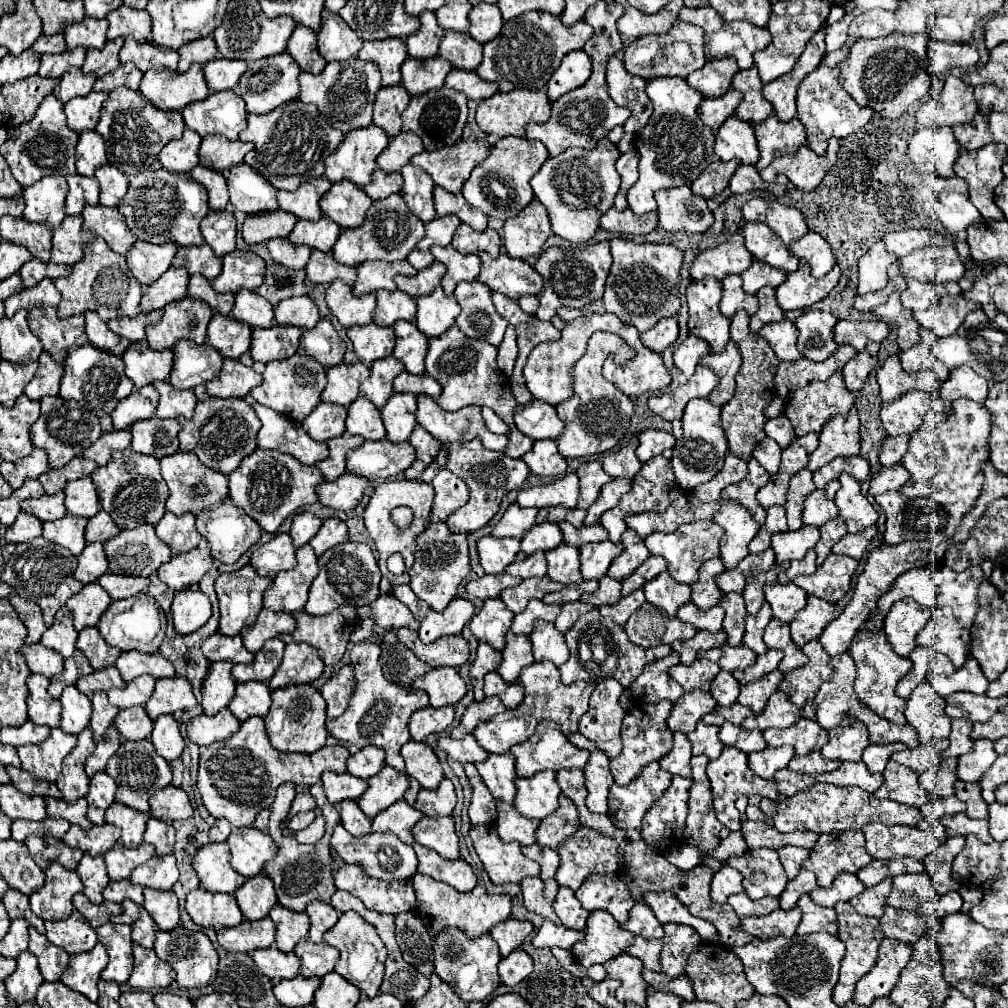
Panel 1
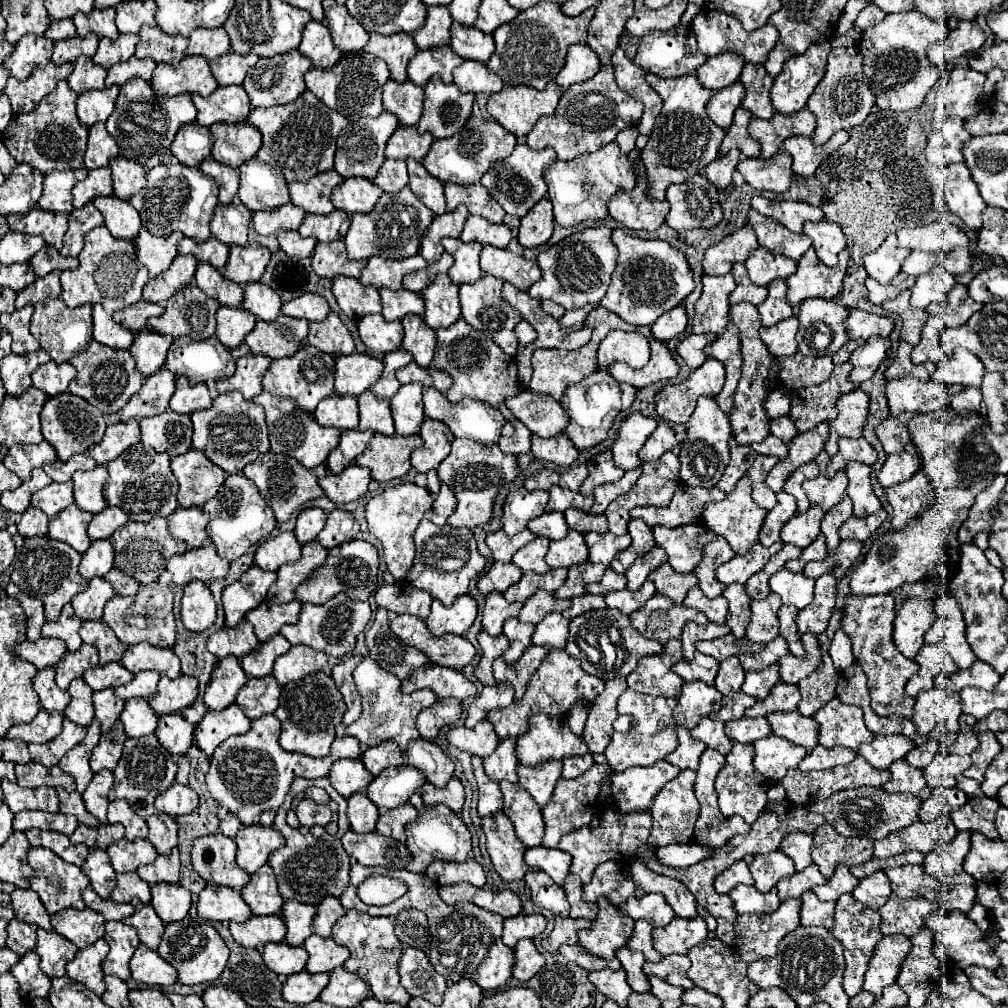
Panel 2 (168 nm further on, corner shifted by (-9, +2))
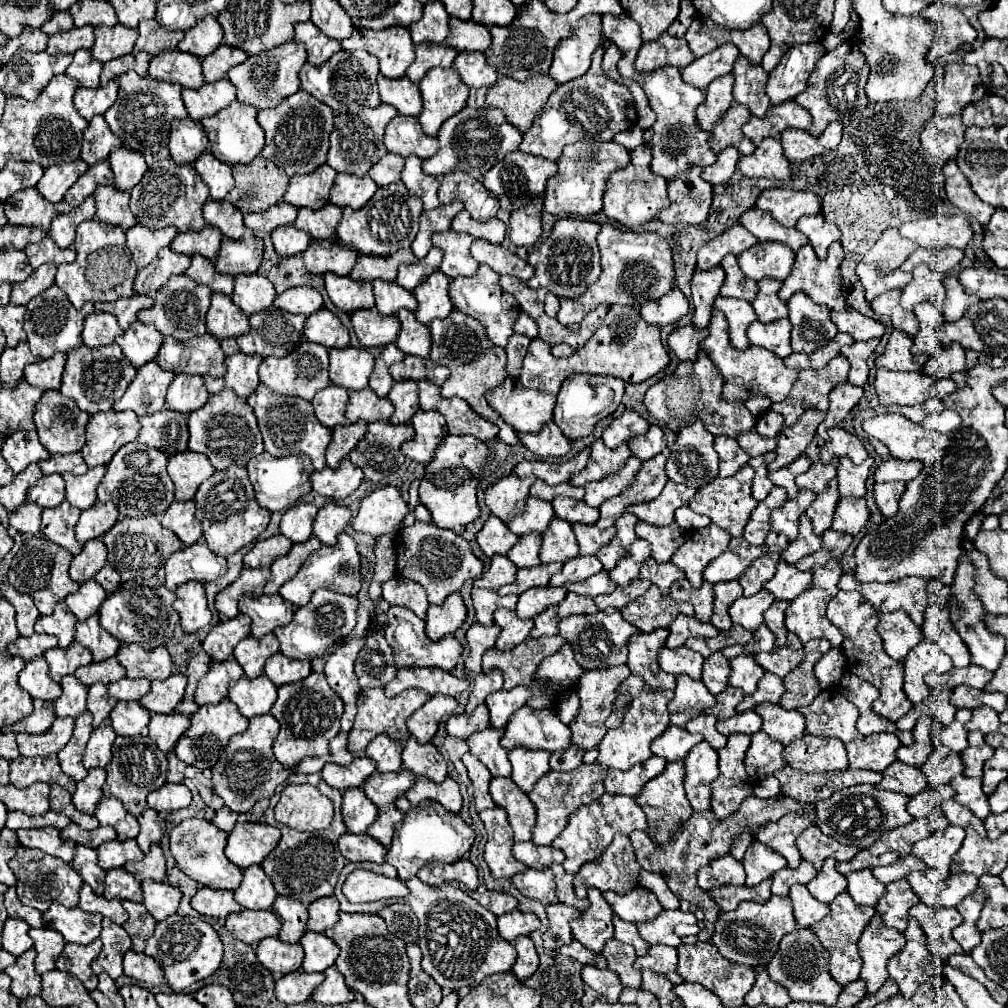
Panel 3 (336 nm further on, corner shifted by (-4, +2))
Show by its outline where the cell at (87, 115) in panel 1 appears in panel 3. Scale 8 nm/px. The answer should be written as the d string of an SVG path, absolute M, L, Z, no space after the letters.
M110 81L106 87L98 87L98 89L86 89L86 87L78 87L76 95L74 95L74 105L78 109L78 113L90 121L94 115L104 115L108 111L108 107L114 105L118 97L118 83Z

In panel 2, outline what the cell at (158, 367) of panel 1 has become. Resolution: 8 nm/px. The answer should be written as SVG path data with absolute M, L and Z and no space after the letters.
M143 329L135 335L129 351L137 363L137 369L143 373L143 377L149 377L151 373L155 373L163 367L171 341L173 341L173 337L159 335L149 329Z

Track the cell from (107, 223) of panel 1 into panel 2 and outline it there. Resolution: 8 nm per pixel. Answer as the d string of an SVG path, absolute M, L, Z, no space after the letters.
M107 195L107 197L97 197L93 205L105 217L105 227L111 231L113 237L127 241L133 241L137 237L141 229L141 219L139 213L129 205L129 201Z

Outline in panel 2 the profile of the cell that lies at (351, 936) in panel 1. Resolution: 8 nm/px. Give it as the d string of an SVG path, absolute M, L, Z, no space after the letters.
M347 911L333 927L333 941L339 945L349 947L351 957L345 961L345 969L359 975L371 989L373 997L377 1001L385 1001L385 1003L399 1003L399 1005L407 1005L411 995L405 991L405 987L399 981L399 959L403 955L403 947L401 941L395 937L393 933L393 925L387 917L371 917L367 913L359 913L359 911Z

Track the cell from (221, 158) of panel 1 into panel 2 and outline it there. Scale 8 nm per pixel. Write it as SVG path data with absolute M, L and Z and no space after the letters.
M247 119L241 123L215 123L209 129L215 137L211 151L213 159L233 169L255 157L261 147L259 129L255 129L255 125L251 125Z

